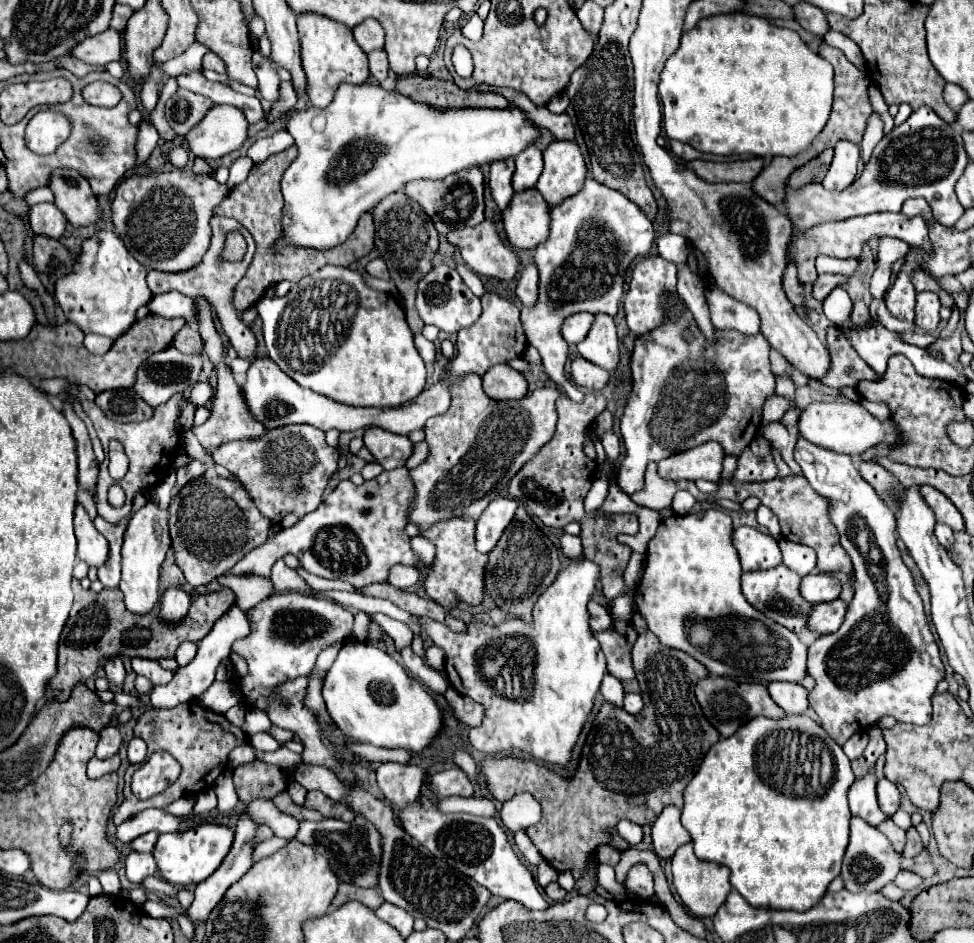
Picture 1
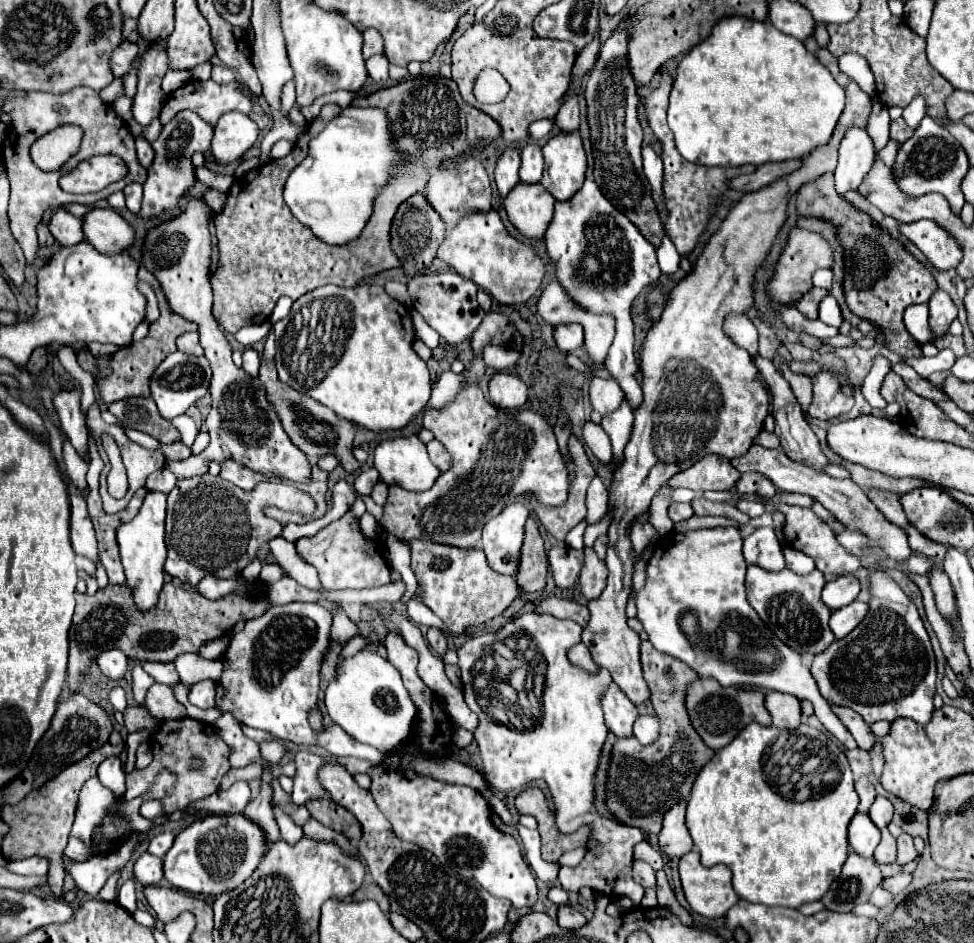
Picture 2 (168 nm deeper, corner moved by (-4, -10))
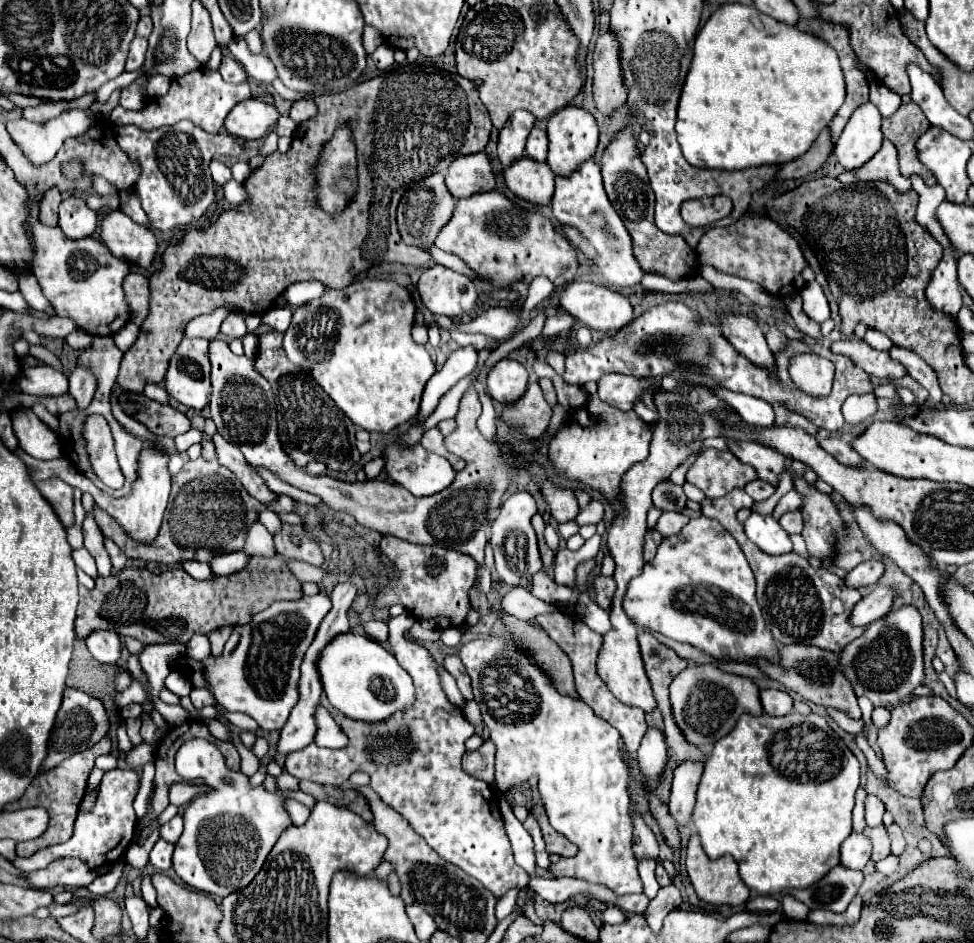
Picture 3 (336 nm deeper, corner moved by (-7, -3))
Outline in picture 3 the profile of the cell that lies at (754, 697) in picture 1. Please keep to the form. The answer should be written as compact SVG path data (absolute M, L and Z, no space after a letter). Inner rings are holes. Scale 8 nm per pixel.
M689 665L681 671L671 683L671 705L673 717L681 727L687 741L701 747L703 751L711 749L711 745L727 735L743 713L749 715L763 715L763 705L759 699L759 687L739 675L731 675L721 671L717 665Z

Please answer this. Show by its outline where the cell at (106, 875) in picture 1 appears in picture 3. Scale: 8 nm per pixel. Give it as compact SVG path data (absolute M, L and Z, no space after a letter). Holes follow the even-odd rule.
M119 859L119 863L113 863L111 869L107 873L99 875L87 889L93 895L107 895L107 893L111 893L117 887L117 883L119 883L119 879L123 875L123 869L125 869L125 861Z

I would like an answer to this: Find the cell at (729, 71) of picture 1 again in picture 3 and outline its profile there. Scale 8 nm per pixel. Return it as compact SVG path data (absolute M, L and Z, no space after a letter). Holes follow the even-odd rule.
M721 5L697 33L691 67L677 107L677 137L685 159L701 169L747 169L803 155L845 101L837 53L819 37L777 23L755 7Z

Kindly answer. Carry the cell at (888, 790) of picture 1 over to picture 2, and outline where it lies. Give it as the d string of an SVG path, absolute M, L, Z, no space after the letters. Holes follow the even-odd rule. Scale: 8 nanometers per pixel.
M878 796L874 800L874 804L870 806L870 812L868 812L870 820L878 826L878 828L886 828L892 820L892 802L884 796Z

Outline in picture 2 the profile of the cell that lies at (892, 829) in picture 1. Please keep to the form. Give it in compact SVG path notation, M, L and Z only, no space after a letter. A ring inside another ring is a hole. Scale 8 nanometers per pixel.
M888 828L880 832L882 832L882 840L874 852L874 860L878 864L892 864L896 860L896 838L888 832Z

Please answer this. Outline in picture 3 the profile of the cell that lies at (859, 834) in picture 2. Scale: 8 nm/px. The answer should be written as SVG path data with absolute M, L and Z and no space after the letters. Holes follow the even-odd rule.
M853 831L845 843L843 843L843 857L841 857L841 865L851 867L851 869L863 869L867 865L867 861L871 859L871 839L867 839L867 835L863 831Z

